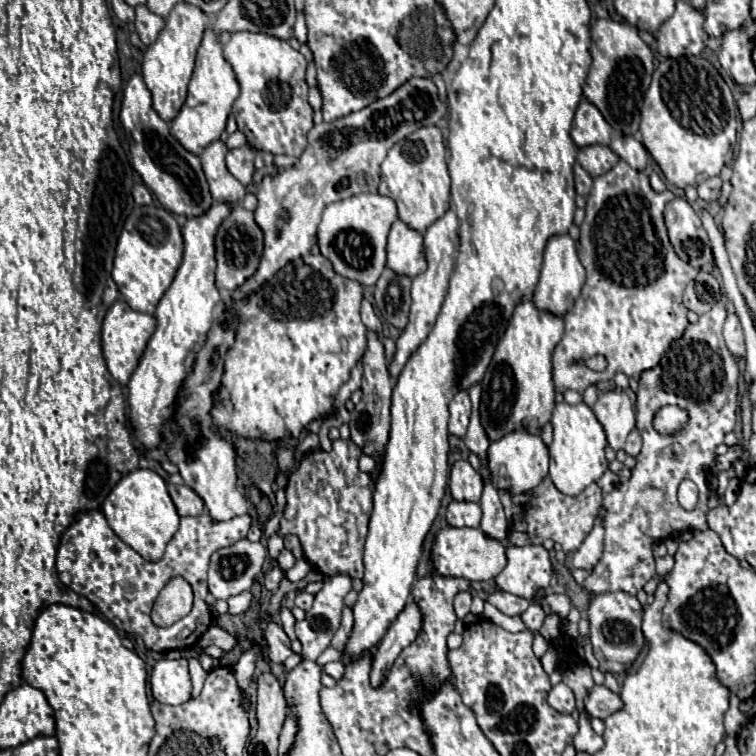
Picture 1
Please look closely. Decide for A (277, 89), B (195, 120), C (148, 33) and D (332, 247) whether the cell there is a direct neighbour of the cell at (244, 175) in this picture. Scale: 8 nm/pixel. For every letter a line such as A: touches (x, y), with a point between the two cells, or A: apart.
A: touches (252, 146)
B: apart
C: apart
D: apart

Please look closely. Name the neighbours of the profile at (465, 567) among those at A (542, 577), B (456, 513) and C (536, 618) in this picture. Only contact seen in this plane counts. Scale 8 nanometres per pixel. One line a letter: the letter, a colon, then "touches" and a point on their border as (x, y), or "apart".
A: touches (505, 564)
B: touches (464, 527)
C: apart

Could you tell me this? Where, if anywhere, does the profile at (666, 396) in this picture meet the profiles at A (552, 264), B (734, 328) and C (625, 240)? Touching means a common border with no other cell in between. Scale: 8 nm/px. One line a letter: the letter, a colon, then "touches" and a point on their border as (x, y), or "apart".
A: apart
B: touches (724, 339)
C: touches (680, 335)

